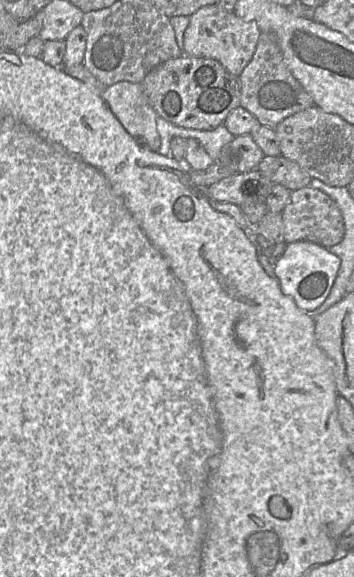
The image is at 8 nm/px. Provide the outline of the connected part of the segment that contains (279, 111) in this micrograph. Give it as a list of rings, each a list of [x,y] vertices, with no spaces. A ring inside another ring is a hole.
[[[261,33],[251,61],[239,75],[240,106],[263,126],[274,129],[287,117],[314,107],[314,100],[287,67],[278,40],[272,33]]]

